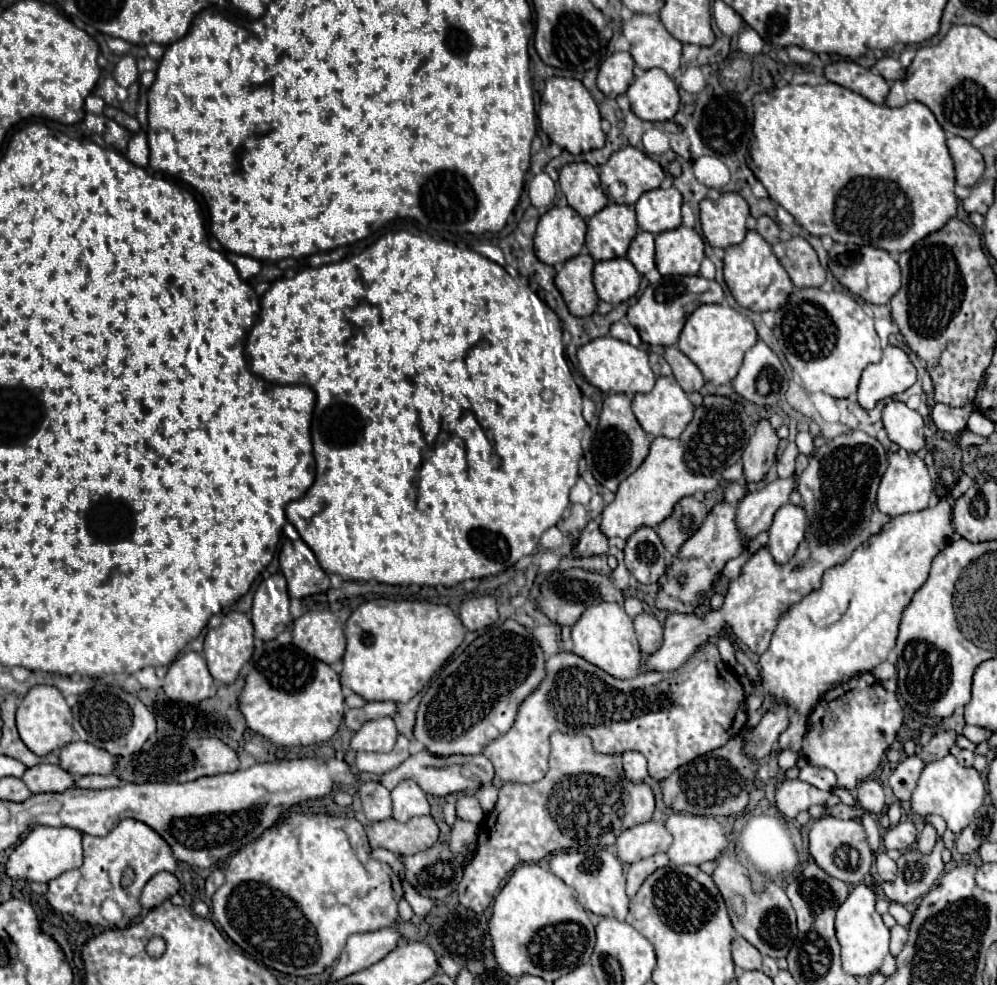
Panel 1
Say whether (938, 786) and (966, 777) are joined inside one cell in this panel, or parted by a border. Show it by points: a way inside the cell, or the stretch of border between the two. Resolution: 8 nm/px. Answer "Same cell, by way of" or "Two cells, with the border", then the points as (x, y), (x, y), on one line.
Same cell, by way of (951, 784)

